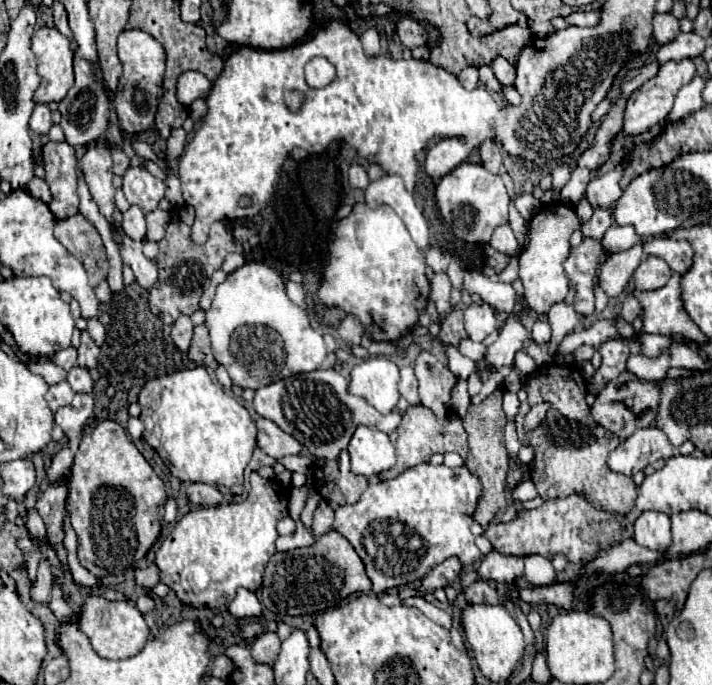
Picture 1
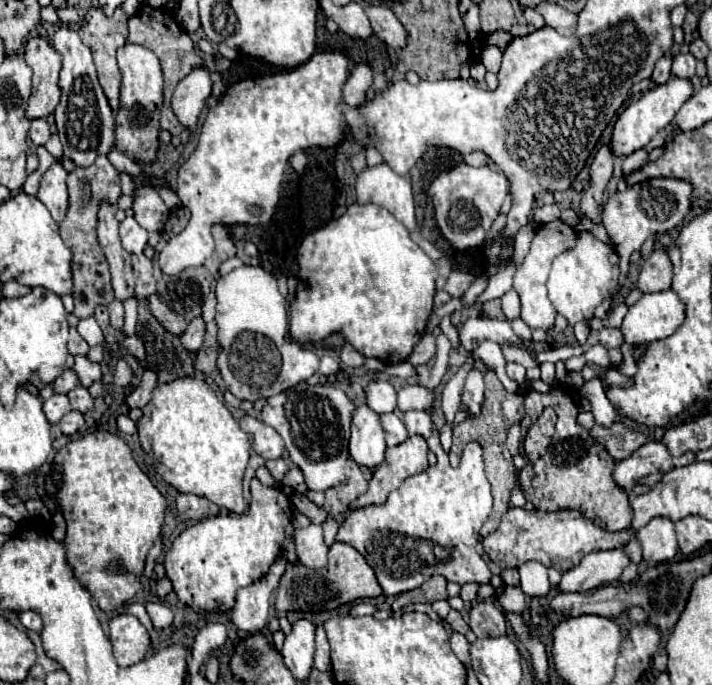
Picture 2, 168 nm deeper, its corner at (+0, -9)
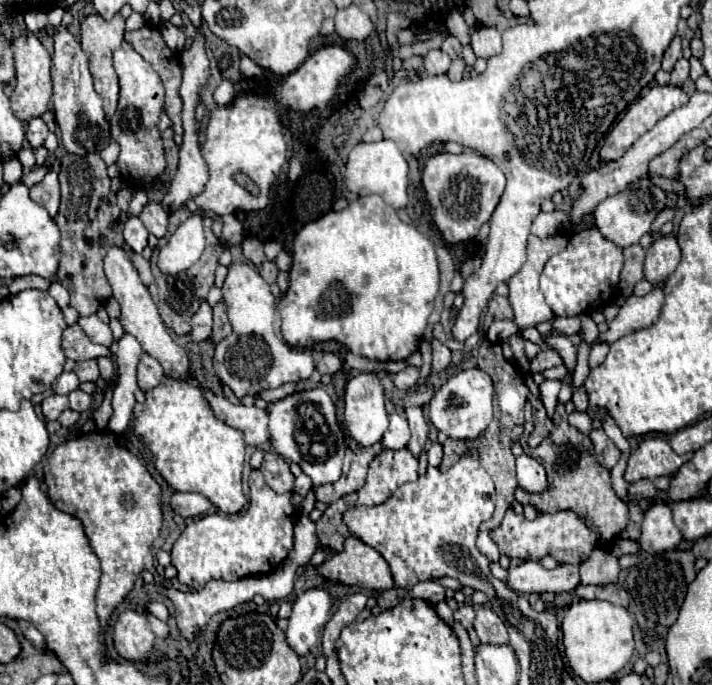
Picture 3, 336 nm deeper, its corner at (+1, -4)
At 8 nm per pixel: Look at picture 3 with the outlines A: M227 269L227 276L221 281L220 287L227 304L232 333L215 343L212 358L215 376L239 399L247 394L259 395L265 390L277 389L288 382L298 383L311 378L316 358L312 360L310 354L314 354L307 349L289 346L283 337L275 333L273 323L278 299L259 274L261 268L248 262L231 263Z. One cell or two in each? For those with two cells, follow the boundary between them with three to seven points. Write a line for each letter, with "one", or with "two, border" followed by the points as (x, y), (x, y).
A: one

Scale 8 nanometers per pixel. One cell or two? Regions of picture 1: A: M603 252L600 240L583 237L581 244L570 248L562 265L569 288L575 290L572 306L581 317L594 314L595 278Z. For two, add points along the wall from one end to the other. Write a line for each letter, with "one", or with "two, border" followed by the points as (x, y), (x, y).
A: one

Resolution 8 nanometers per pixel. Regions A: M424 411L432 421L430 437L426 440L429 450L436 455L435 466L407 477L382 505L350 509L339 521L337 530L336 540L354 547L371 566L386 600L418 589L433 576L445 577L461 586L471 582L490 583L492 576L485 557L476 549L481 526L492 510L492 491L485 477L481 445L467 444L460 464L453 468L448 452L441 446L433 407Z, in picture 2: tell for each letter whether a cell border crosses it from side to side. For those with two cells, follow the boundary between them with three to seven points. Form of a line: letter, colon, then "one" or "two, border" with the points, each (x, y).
A: one

